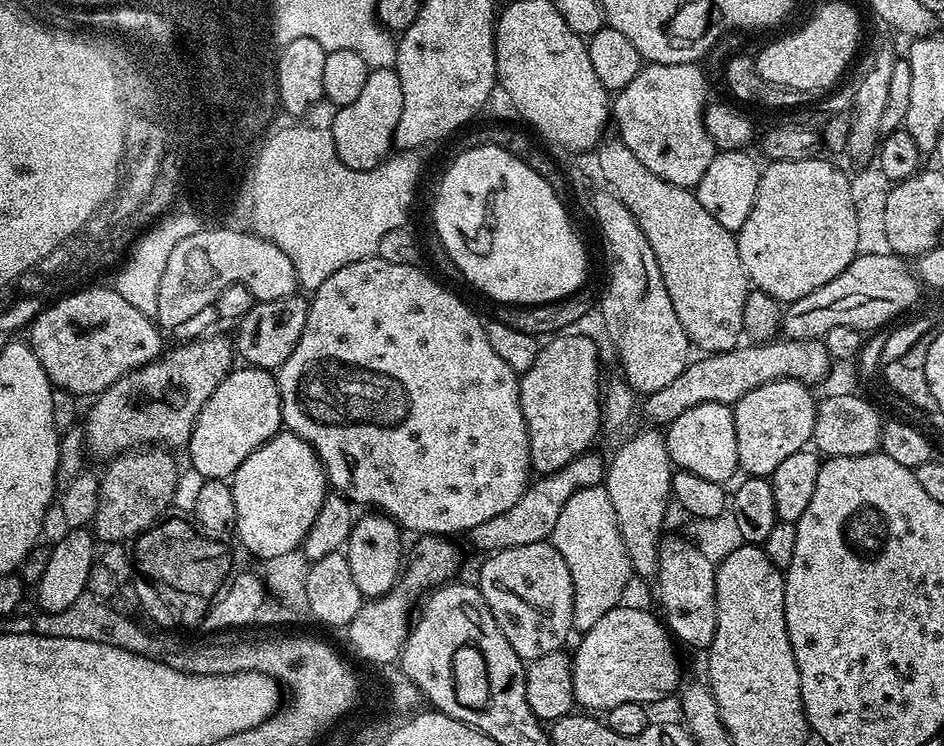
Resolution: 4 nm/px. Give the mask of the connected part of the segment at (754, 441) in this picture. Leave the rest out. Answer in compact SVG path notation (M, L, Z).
M775 380L766 382L766 386L758 386L758 390L750 390L750 394L742 397L732 408L734 434L738 434L738 462L748 476L771 477L772 472L778 470L778 465L790 458L790 454L809 447L818 403L817 397L812 397L812 392L813 389L801 380Z

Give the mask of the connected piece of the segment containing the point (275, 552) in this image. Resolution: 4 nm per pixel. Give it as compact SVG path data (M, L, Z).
M281 430L268 439L258 450L254 450L238 466L238 470L230 477L234 494L234 510L238 510L235 535L240 536L239 543L245 552L256 556L260 562L276 562L288 558L292 551L303 545L314 518L318 518L318 509L329 495L330 485L324 468L316 457L316 452L301 436Z

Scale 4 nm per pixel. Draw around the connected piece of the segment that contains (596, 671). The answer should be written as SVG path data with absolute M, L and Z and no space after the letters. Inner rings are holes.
M617 606L610 610L598 622L594 622L588 632L579 637L580 645L572 656L572 695L575 703L584 707L581 709L606 714L614 706L622 706L622 702L652 706L655 700L664 700L672 691L675 693L681 687L680 660L676 657L677 645L665 621L657 613L656 617L644 608L624 607Z

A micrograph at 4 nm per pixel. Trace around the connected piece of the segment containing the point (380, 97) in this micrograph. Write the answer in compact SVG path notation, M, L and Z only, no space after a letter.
M395 67L371 69L358 98L336 108L334 114L330 129L338 158L346 166L356 171L370 171L384 163L393 151L398 118L402 114L402 86Z

